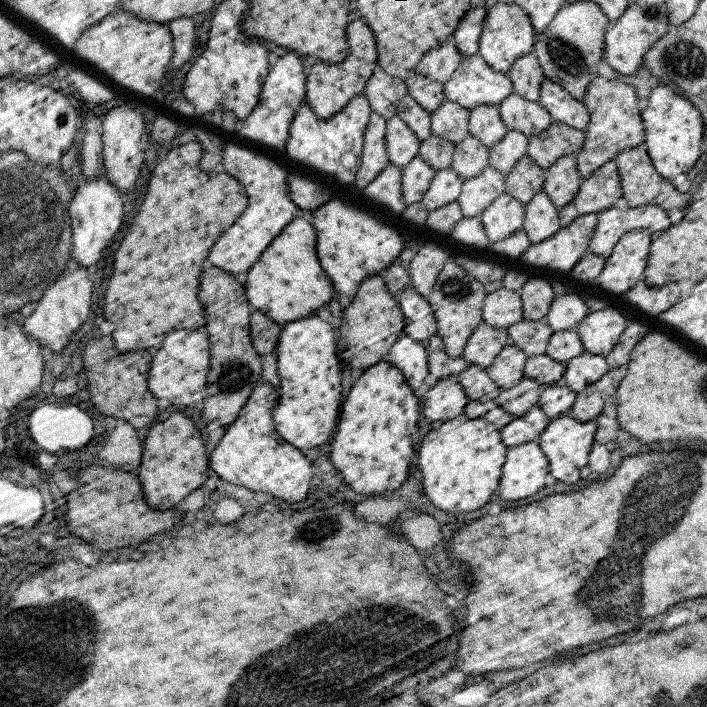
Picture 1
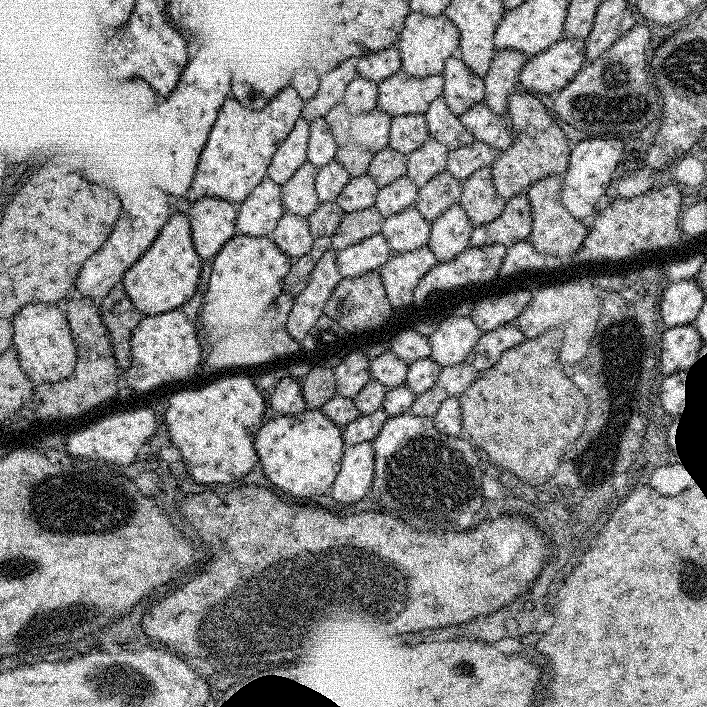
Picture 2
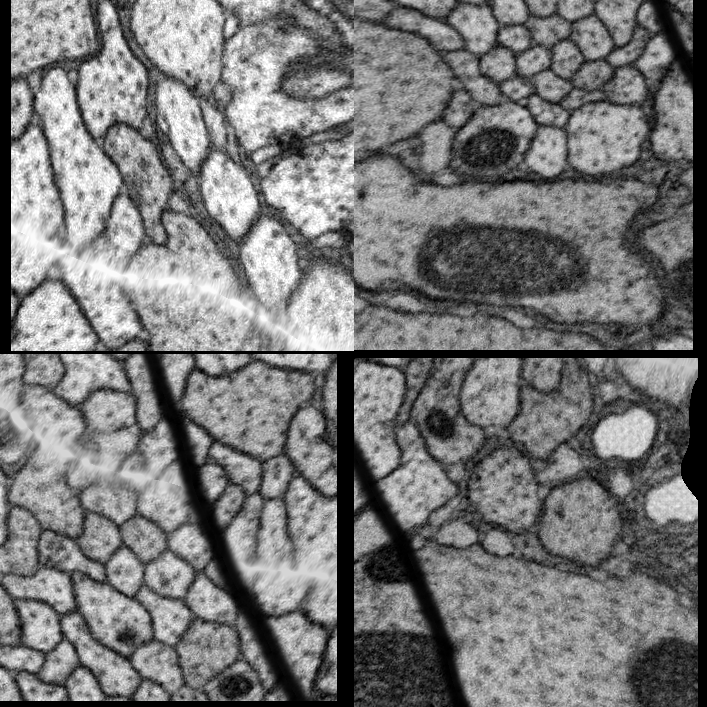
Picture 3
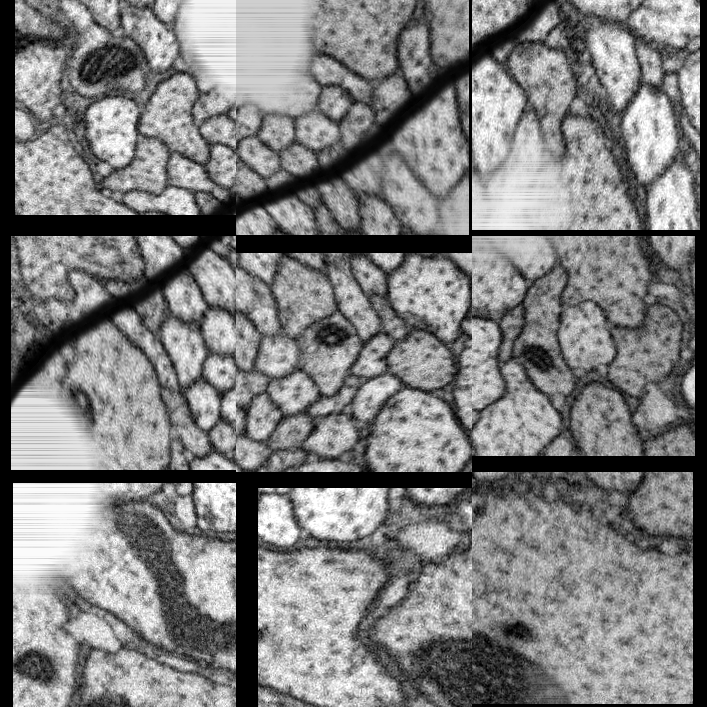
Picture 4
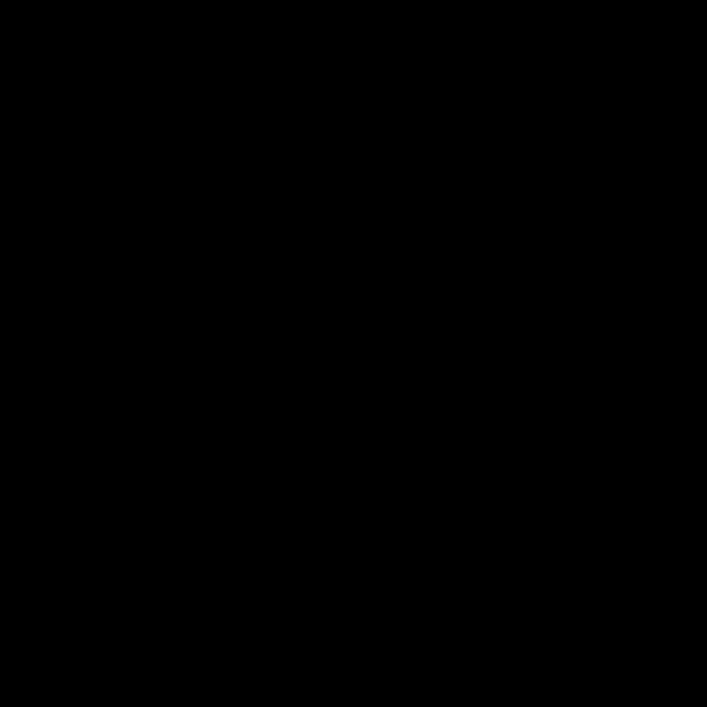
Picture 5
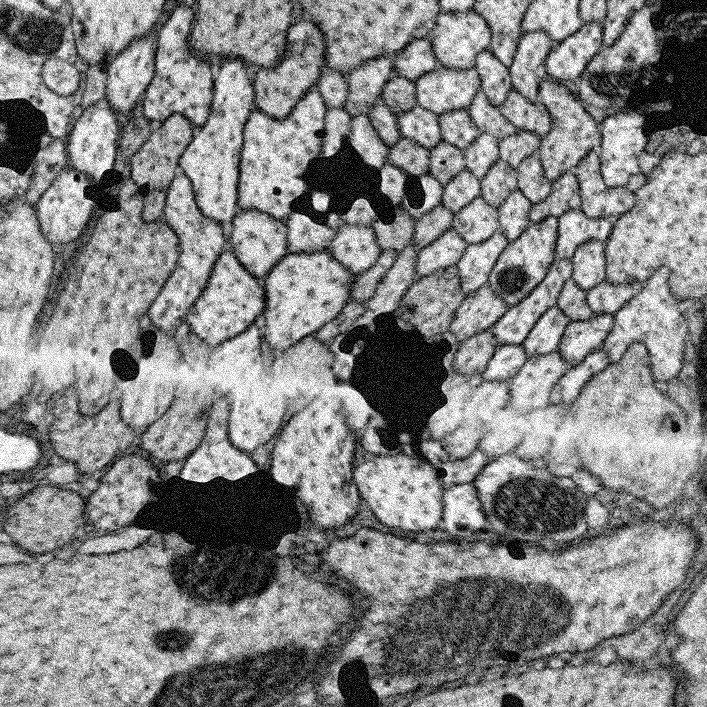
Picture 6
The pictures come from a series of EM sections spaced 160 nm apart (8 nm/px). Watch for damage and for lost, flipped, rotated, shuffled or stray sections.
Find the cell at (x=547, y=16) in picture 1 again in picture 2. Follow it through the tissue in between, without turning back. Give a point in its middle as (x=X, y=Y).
(x=476, y=16)

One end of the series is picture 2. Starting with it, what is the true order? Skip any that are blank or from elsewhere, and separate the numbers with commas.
2, 6, 3, 4, 1

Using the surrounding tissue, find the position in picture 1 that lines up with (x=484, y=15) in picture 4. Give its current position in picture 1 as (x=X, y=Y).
(x=276, y=33)

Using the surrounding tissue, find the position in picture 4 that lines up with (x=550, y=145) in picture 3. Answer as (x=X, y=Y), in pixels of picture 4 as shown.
(x=297, y=518)

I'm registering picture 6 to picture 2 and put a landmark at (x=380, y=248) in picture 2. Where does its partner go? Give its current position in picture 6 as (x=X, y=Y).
(x=442, y=252)

